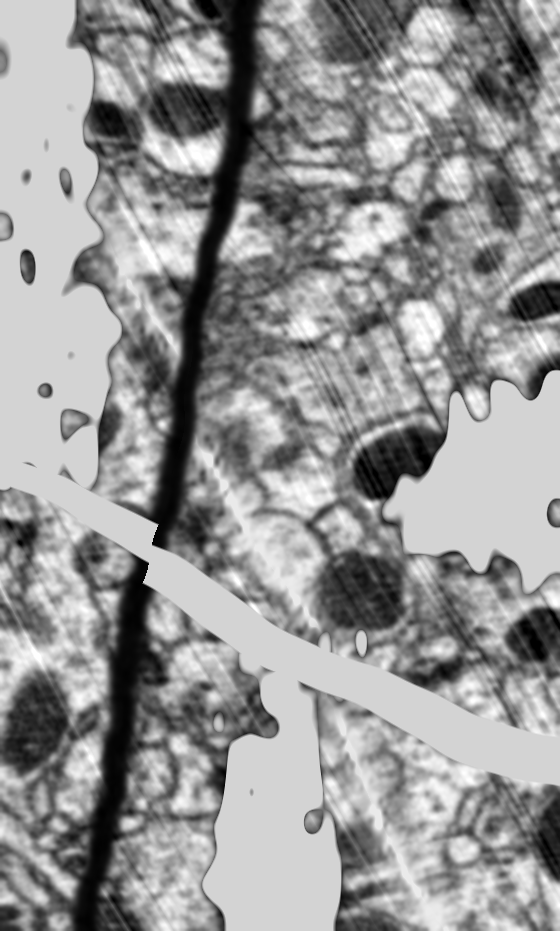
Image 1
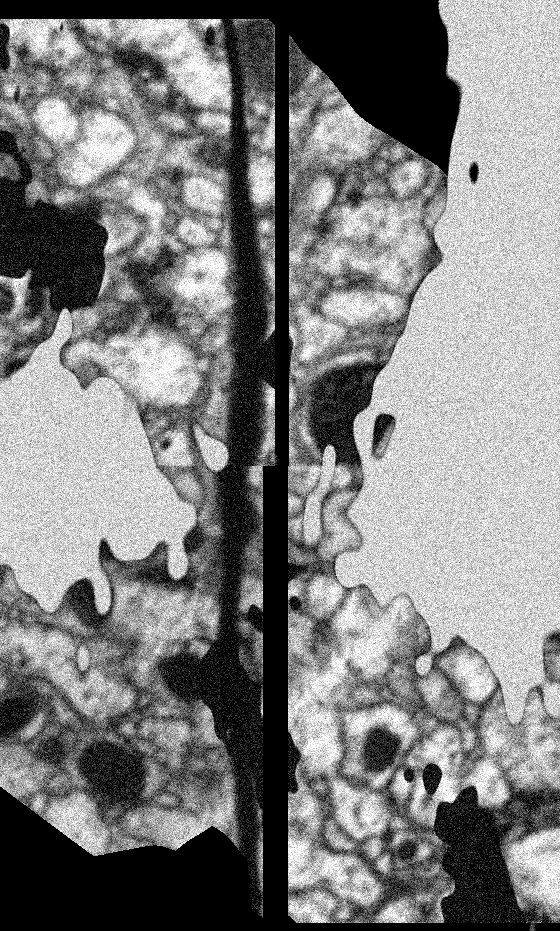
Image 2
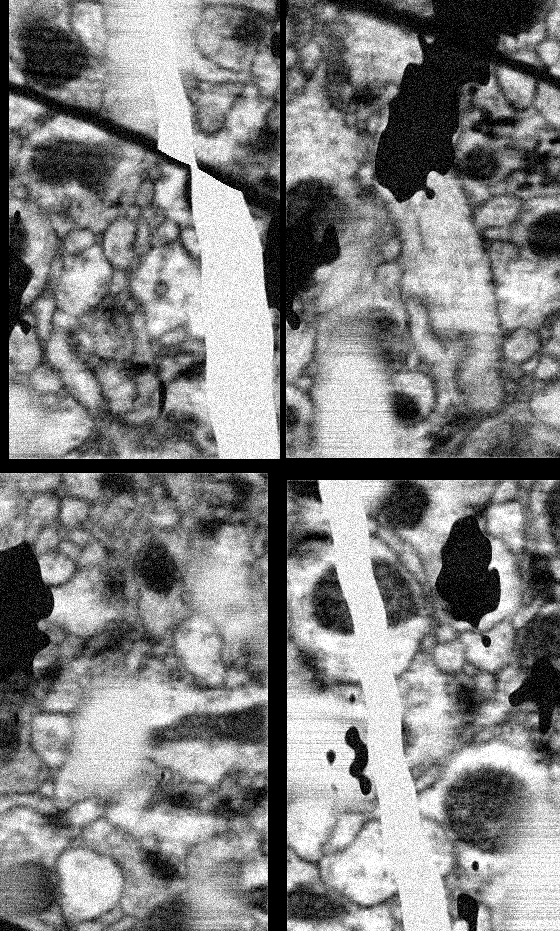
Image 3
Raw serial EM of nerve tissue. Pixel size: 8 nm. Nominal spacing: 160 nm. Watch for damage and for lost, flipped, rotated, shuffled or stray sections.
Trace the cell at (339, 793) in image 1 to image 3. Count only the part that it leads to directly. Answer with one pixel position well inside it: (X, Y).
(542, 265)

